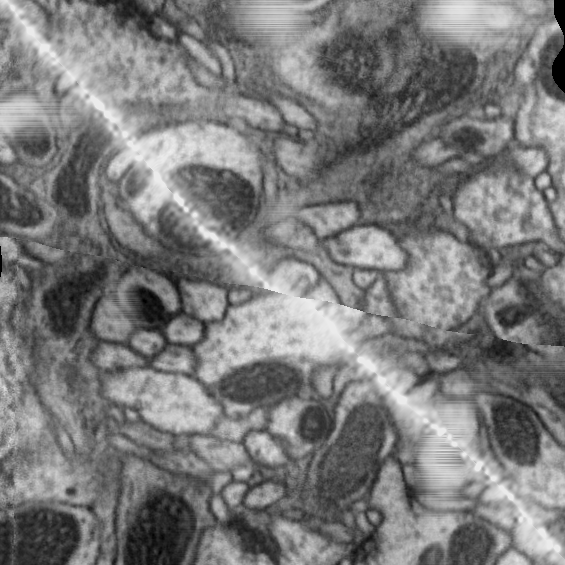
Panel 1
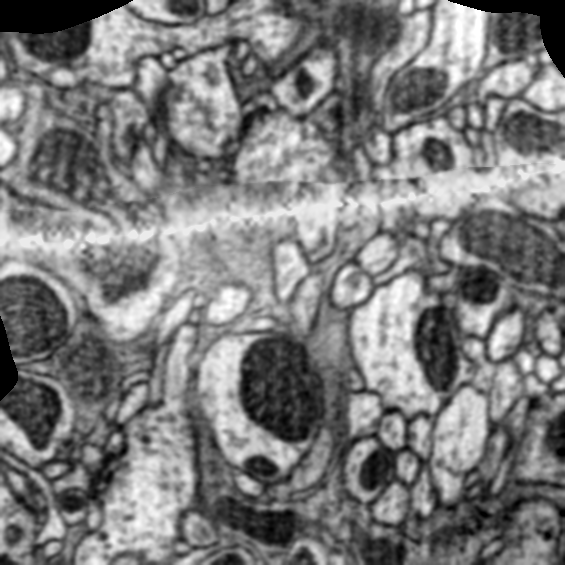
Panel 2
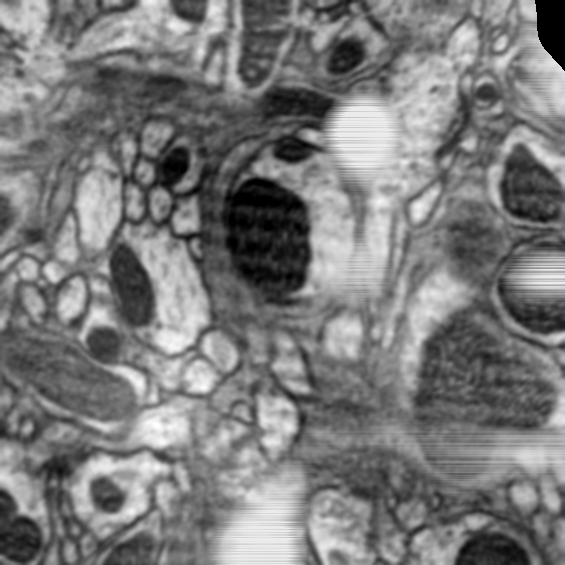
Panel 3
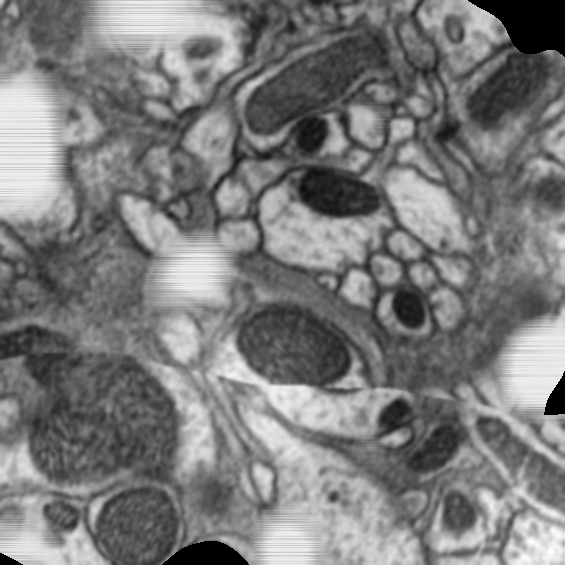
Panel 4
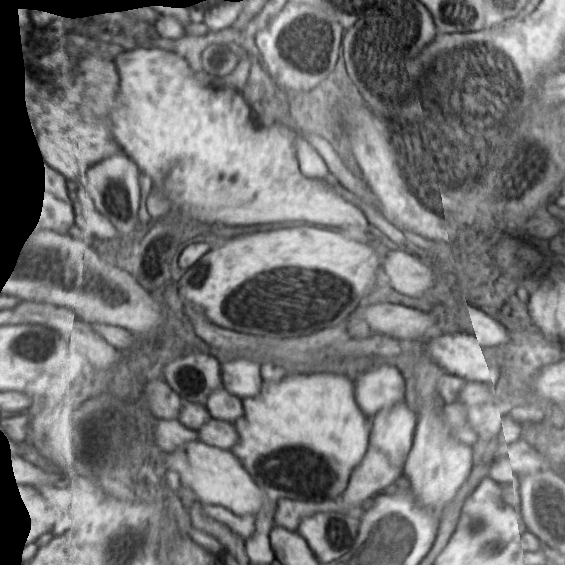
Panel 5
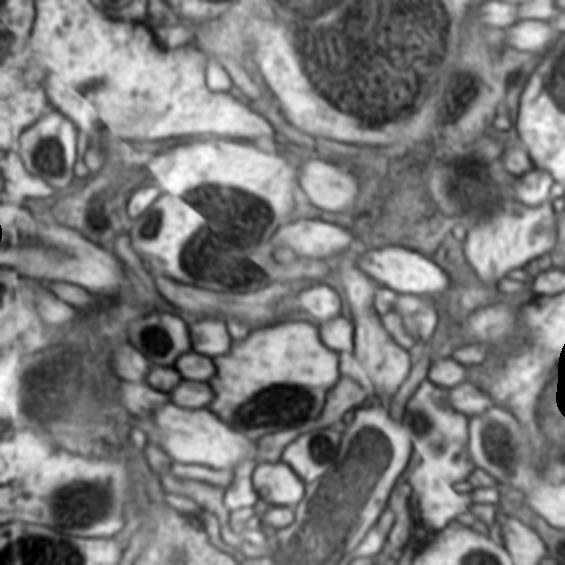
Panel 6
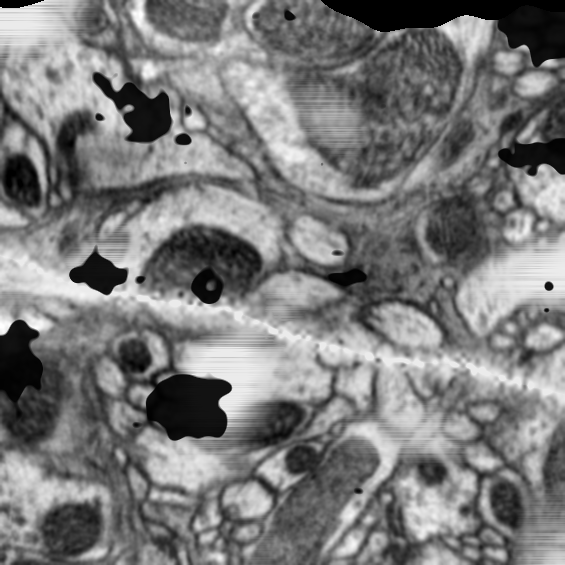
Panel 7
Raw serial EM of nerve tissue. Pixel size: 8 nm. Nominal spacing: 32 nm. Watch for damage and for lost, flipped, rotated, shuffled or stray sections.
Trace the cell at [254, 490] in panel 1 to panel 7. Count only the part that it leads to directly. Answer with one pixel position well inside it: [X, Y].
[244, 533]

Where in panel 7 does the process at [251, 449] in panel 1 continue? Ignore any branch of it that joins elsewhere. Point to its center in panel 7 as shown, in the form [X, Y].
[243, 499]

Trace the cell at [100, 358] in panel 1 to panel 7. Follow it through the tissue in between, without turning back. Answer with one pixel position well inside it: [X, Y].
[124, 418]

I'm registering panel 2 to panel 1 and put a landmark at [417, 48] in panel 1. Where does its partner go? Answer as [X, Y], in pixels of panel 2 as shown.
[40, 193]

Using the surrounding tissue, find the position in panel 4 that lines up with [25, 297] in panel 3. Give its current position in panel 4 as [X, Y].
[397, 88]

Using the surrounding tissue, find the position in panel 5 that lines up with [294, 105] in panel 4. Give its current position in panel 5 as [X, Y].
[365, 556]

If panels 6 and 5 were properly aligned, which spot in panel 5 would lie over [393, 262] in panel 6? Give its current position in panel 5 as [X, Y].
[466, 349]

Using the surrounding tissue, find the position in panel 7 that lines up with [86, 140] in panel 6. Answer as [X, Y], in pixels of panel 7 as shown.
[56, 163]

